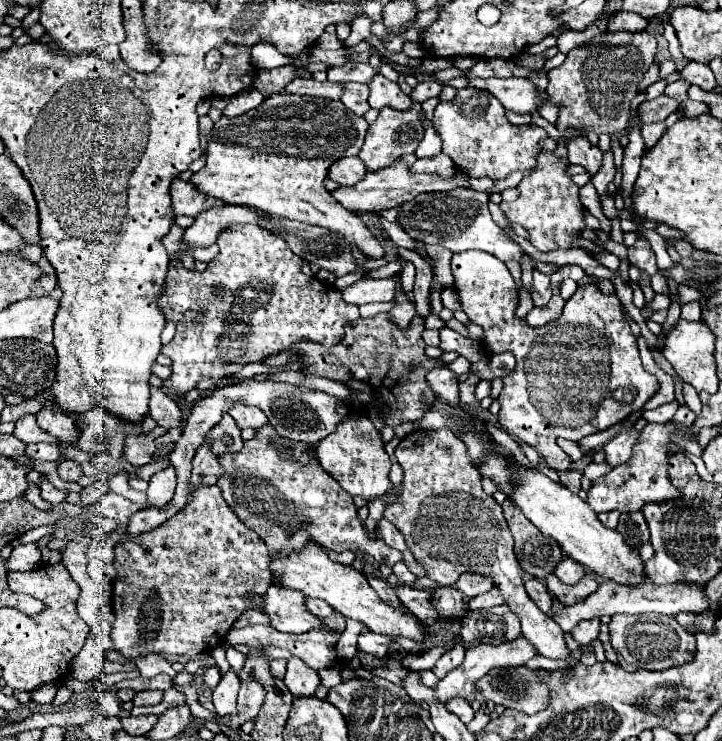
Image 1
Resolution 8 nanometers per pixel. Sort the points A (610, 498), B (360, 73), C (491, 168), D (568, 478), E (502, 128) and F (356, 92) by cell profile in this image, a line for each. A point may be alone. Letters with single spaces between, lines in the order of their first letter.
A
B
C E
D
F

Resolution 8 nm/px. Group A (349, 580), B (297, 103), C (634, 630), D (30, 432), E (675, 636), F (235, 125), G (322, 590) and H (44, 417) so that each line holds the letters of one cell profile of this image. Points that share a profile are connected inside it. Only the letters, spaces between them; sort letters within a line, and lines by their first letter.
A G
B F
C E
D
H

